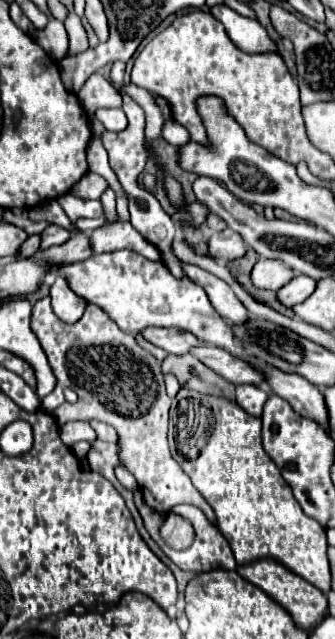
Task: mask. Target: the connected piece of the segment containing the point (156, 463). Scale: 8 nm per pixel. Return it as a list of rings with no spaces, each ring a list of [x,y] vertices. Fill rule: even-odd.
[[[41,298],[33,306],[31,328],[37,334],[49,366],[57,378],[55,394],[71,388],[79,400],[75,404],[63,402],[53,410],[59,424],[71,420],[101,420],[111,424],[119,434],[119,456],[124,466],[135,476],[145,502],[159,510],[169,512],[177,504],[195,504],[209,520],[215,514],[207,500],[195,490],[189,476],[173,460],[167,446],[167,414],[171,400],[165,394],[161,362],[145,352],[135,336],[119,330],[117,324],[99,306],[87,304],[85,314],[75,324],[67,324],[51,310],[51,300]]]

